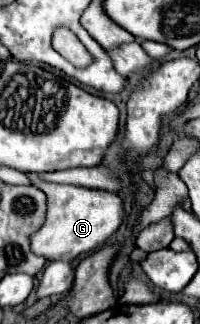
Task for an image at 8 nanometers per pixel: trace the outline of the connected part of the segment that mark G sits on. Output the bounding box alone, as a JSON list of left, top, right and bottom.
[27,174,125,260]

